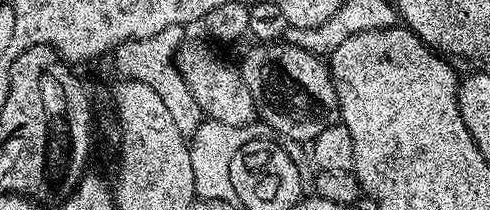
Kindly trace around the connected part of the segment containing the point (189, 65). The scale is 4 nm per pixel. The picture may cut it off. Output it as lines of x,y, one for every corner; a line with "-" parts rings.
190,42
179,45
178,57
176,59
178,71
180,72
184,84
188,84
188,92
192,92
192,100
196,100
196,104
200,104
203,115
212,120
220,120
220,124
232,124
233,126
251,125
250,121
255,121
256,111
254,101
252,100
252,92
248,92
248,88
244,84
241,73
237,69
234,70
222,58
217,58
208,47
202,42

